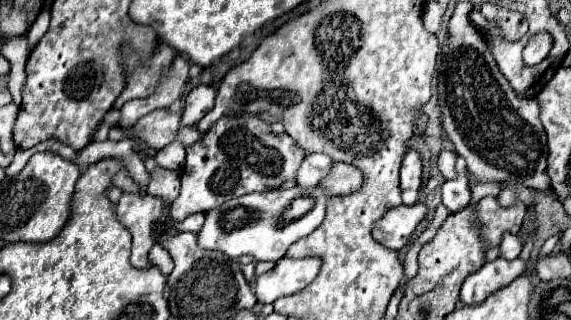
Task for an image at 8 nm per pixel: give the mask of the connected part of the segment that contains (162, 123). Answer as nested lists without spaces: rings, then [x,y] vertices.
[[[154,110],[140,118],[130,130],[124,130],[122,126],[110,128],[110,140],[142,140],[146,146],[162,150],[168,146],[180,128],[180,114],[172,114],[166,110]]]

